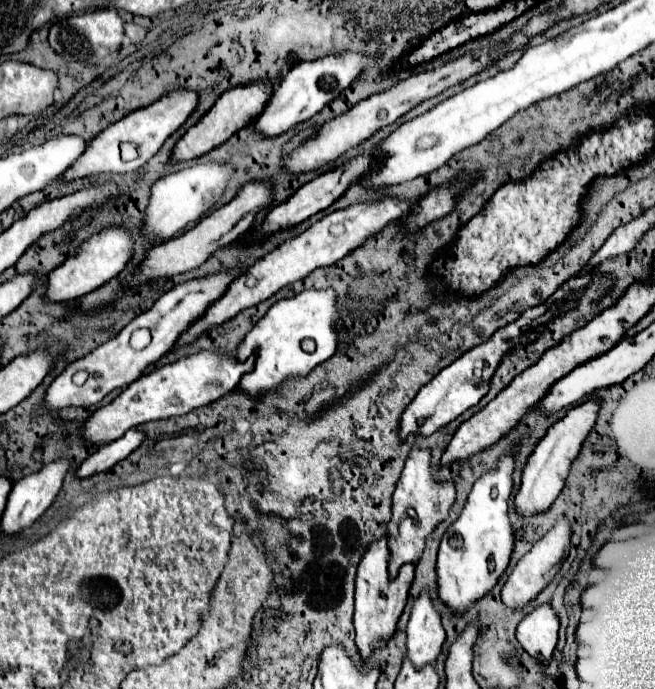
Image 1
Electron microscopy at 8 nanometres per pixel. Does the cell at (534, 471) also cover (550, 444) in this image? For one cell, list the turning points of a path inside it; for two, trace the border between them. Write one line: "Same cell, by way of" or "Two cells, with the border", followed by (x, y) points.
Same cell, by way of (541, 458)

